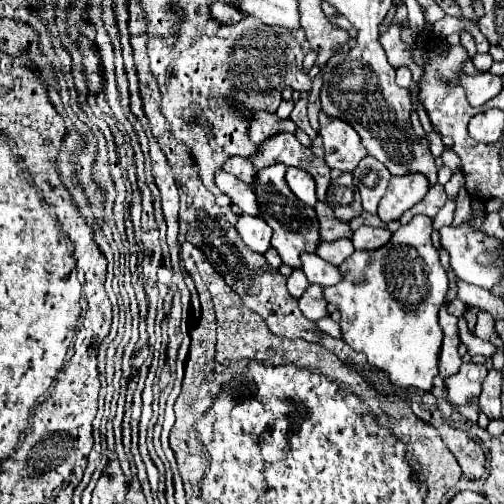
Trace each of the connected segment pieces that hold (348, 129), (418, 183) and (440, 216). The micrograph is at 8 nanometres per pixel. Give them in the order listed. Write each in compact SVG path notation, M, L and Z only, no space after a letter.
M323 111L319 113L319 135L323 137L325 161L331 169L353 171L367 155L357 131L349 123L329 117Z
M407 173L401 177L391 177L389 187L379 203L379 217L383 223L397 221L403 211L419 203L429 189L427 177L421 173Z
M449 199L449 201L445 203L445 207L443 207L443 209L437 213L437 217L433 219L435 229L441 229L443 225L451 225L453 213L455 213L455 199Z

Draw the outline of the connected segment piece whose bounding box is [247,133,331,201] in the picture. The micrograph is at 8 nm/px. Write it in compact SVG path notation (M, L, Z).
M275 133L263 145L257 147L253 155L247 157L255 169L265 169L275 163L283 163L287 167L299 167L313 175L317 183L317 199L325 201L325 191L331 181L331 171L325 165L323 157L317 157L309 147L301 145L293 133Z

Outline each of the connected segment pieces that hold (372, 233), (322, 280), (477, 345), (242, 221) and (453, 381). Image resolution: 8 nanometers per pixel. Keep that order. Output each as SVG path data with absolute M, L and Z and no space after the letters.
M359 227L357 231L353 231L353 245L355 249L363 249L363 251L371 251L371 249L379 249L383 247L391 237L391 231L383 229L383 227Z
M301 253L301 271L309 279L309 283L317 283L321 287L339 283L339 271L335 265L327 265L315 253Z
M463 316L458 318L458 327L461 343L465 344L471 356L482 355L492 358L496 347L484 340L478 339L469 332L467 322Z
M239 215L235 229L249 249L253 249L257 253L265 253L271 247L271 243L269 243L271 241L271 227L261 217Z
M463 363L461 369L445 379L447 401L455 407L469 405L471 397L479 397L483 377L487 375L487 367L483 363Z

